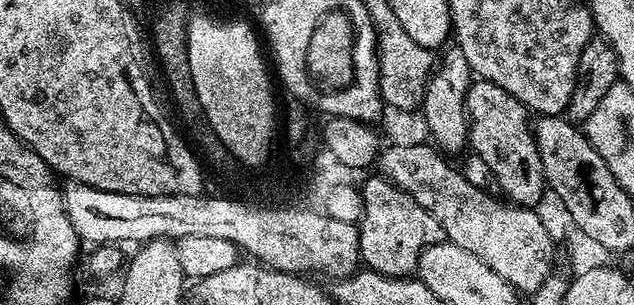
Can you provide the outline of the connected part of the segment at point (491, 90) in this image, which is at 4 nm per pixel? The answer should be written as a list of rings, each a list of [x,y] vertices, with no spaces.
[[[480,79],[473,82],[469,89],[464,109],[470,124],[468,142],[471,150],[482,157],[486,165],[490,165],[490,173],[498,177],[501,192],[519,206],[535,208],[536,202],[546,195],[546,184],[542,159],[538,157],[534,127],[530,119],[528,123],[528,108],[522,105],[522,101],[518,101],[518,97],[510,97],[506,89]]]

